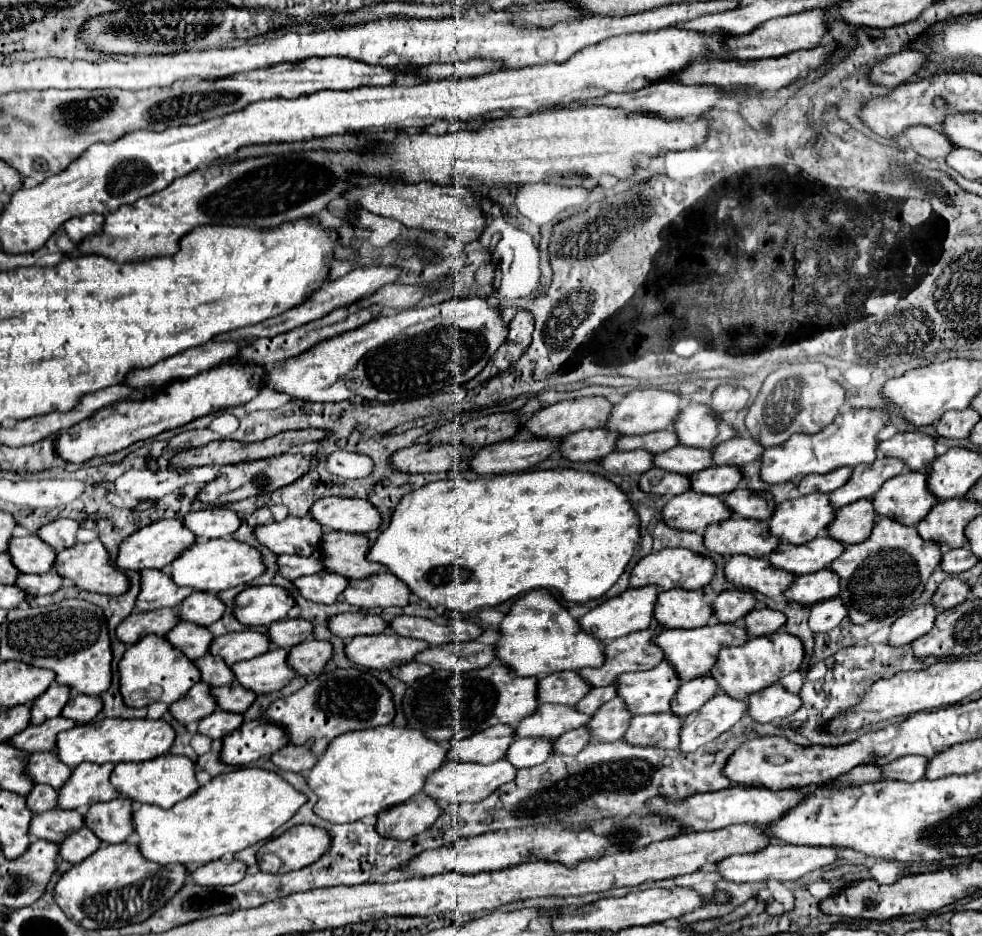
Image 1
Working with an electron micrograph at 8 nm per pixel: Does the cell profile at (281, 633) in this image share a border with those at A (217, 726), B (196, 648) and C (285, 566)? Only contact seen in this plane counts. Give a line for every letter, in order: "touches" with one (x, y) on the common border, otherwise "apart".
A: apart
B: apart
C: apart

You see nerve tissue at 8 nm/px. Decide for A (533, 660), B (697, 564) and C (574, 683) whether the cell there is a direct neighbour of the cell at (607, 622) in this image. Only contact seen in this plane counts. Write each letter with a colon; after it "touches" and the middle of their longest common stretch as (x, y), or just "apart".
A: touches (589, 633)
B: touches (644, 586)
C: apart

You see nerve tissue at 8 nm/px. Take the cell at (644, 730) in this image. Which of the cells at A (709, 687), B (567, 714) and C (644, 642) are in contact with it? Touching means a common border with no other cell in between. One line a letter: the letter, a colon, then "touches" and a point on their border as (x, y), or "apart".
A: touches (675, 715)
B: apart
C: apart

